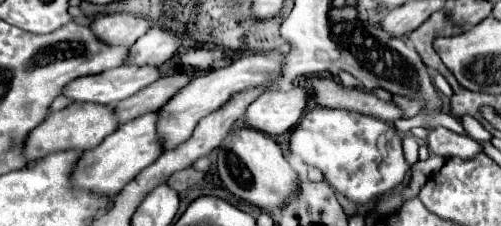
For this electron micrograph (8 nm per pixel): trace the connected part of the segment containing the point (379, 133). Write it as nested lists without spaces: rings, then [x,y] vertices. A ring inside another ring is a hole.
[[[315,106],[307,110],[299,120],[299,126],[291,130],[289,150],[299,154],[305,164],[319,168],[325,180],[355,204],[367,204],[381,194],[395,190],[403,184],[411,168],[403,156],[401,136],[395,126],[343,108]]]

